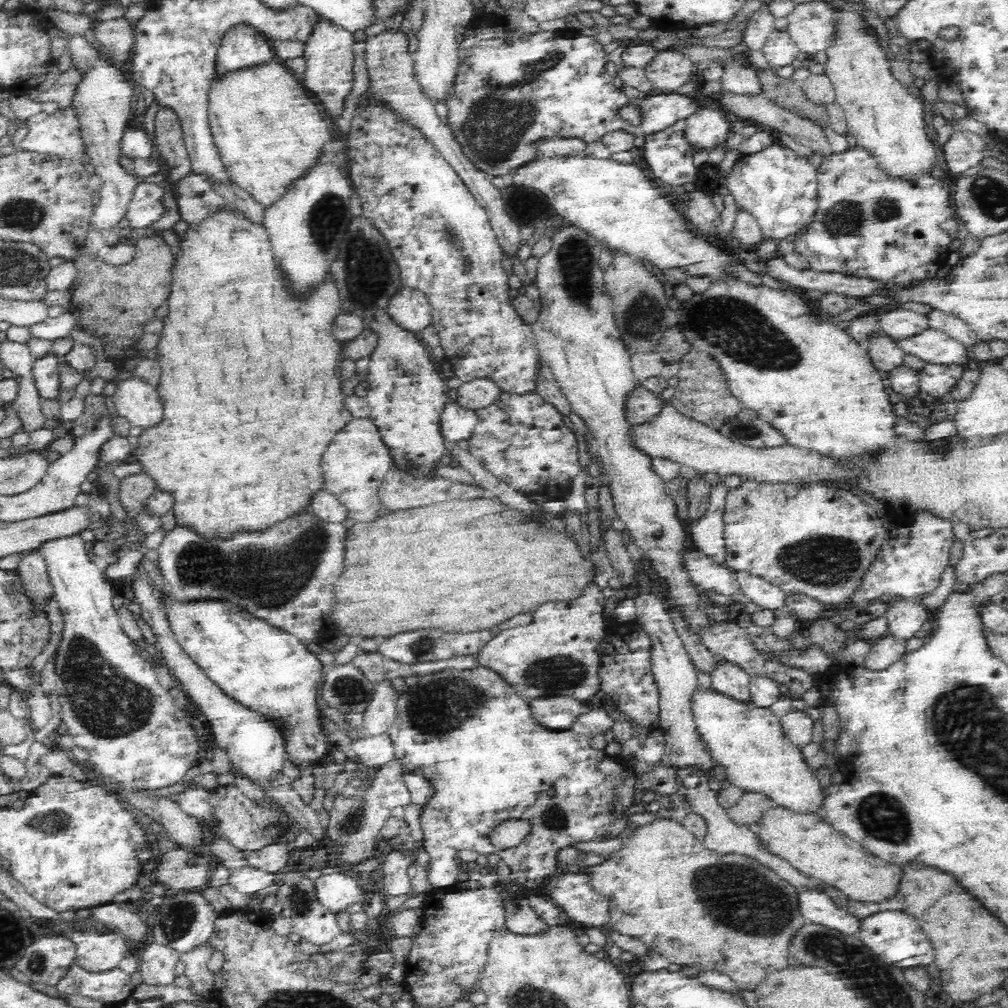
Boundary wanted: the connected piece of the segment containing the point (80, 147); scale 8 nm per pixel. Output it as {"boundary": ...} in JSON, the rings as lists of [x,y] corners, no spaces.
{"boundary":[[[71,108],[66,112],[58,111],[52,115],[48,115],[44,111],[31,116],[24,122],[28,133],[24,140],[21,141],[19,150],[26,152],[44,153],[44,155],[52,155],[55,158],[76,158],[82,161],[82,156],[86,154],[86,146],[80,133],[80,123]]]}

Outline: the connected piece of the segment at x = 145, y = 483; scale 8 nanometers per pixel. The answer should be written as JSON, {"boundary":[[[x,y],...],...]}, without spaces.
{"boundary":[[[146,472],[134,473],[121,479],[118,500],[126,511],[126,525],[136,519],[145,500],[156,489],[156,479]]]}

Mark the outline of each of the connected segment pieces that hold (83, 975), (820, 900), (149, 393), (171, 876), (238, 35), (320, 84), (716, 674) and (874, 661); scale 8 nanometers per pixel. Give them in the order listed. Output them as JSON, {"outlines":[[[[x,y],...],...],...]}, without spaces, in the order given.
{"outlines":[[[[72,962],[68,974],[56,984],[56,990],[67,996],[88,996],[111,1007],[132,996],[135,986],[130,982],[130,975],[119,967],[102,974],[92,974]]],[[[803,890],[797,894],[799,909],[808,923],[821,924],[828,928],[857,935],[859,918],[839,907],[827,893],[817,890]]],[[[134,376],[117,381],[112,395],[119,416],[127,418],[131,426],[154,426],[162,420],[162,403],[157,387]]],[[[175,849],[159,853],[156,860],[160,860],[160,864],[153,872],[153,881],[167,886],[170,894],[192,889],[204,890],[209,886],[211,868],[215,864],[208,858]]],[[[238,23],[223,34],[216,56],[216,76],[240,70],[240,67],[272,62],[272,59],[275,54],[265,34],[248,23]]],[[[320,18],[316,28],[314,28],[312,38],[305,43],[306,72],[300,76],[302,84],[306,92],[309,92],[316,98],[325,117],[334,126],[336,126],[335,120],[338,120],[344,114],[344,104],[346,104],[346,98],[352,92],[352,85],[354,84],[353,35],[325,18]]],[[[719,658],[719,661],[709,670],[712,680],[712,690],[730,695],[740,701],[751,702],[751,677],[744,669],[733,662]]],[[[886,634],[873,640],[872,650],[864,660],[864,665],[870,670],[884,670],[906,654],[908,639]]]]}

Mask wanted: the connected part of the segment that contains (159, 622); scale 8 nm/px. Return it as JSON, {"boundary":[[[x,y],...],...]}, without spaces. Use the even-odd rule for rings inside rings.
{"boundary":[[[134,575],[132,589],[135,593],[134,601],[142,609],[142,619],[156,635],[156,640],[158,640],[156,646],[162,663],[167,666],[169,674],[178,679],[180,689],[202,713],[206,726],[212,731],[214,746],[225,749],[233,767],[242,769],[242,775],[246,775],[252,782],[254,779],[262,779],[262,781],[269,779],[273,774],[282,771],[283,763],[287,759],[286,742],[284,736],[276,728],[276,724],[268,718],[263,718],[258,711],[249,709],[236,699],[227,696],[182,650],[171,632],[170,624],[164,615],[164,608],[155,596],[154,586],[147,582],[146,576]]]}

